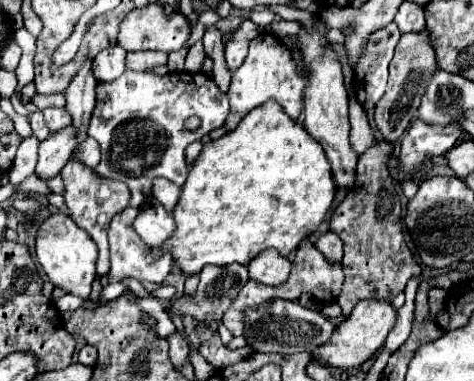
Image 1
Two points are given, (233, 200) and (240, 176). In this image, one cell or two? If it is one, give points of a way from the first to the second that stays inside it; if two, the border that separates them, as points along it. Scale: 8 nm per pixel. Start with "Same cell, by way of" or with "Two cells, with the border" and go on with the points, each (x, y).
Same cell, by way of (235, 189)

